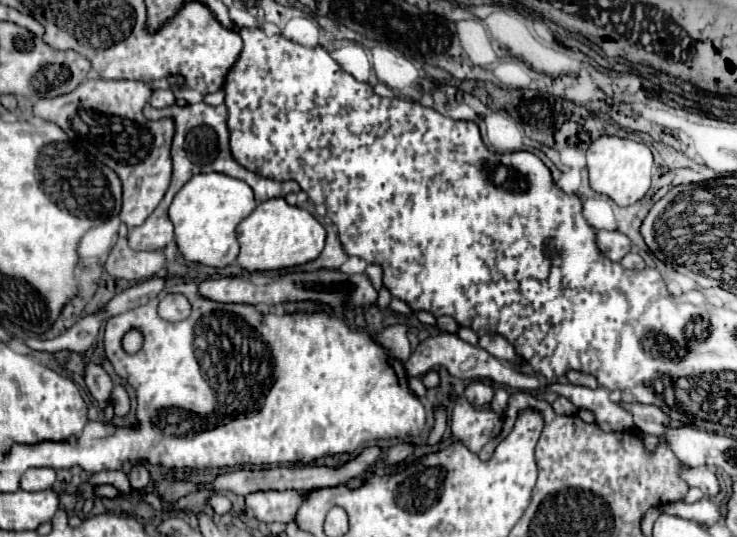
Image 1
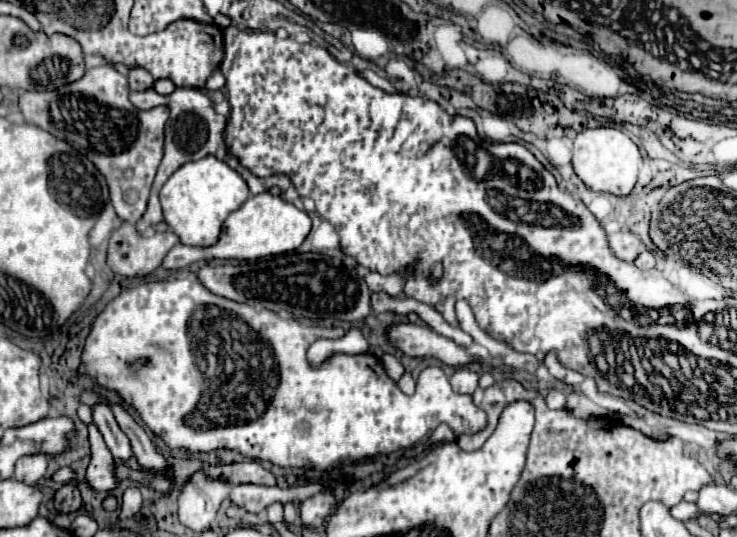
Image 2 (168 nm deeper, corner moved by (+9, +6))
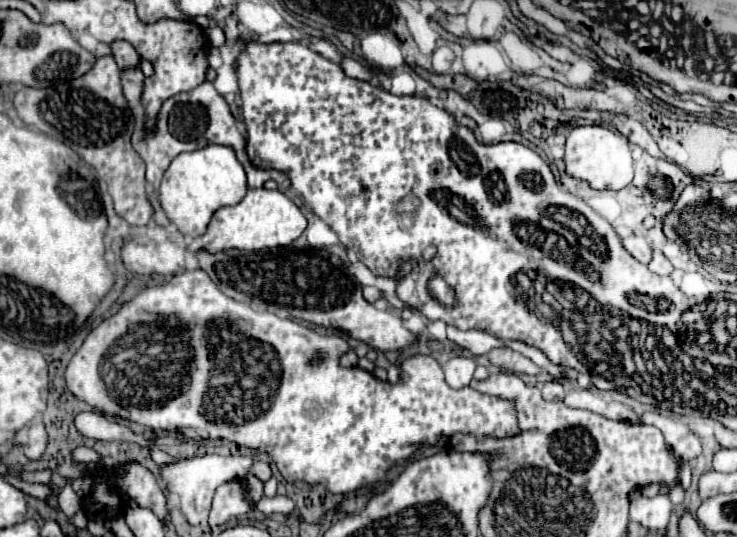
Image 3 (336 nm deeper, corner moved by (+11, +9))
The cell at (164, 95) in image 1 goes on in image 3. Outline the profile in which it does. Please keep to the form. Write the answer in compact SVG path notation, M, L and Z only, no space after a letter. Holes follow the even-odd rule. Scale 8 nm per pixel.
M114 42L112 44L112 56L114 56L120 70L130 70L130 68L140 66L140 56L128 42Z

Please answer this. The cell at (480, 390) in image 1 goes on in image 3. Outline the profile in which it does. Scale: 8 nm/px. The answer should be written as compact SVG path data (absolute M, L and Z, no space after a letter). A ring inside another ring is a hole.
M452 358L444 366L446 382L456 390L464 388L474 378L474 370L476 370L476 362L474 360L470 360L470 358Z

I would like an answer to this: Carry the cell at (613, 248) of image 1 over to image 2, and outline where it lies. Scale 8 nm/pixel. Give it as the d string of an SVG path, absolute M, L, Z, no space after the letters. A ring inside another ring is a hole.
M618 231L608 235L610 239L610 247L616 253L616 257L624 259L624 261L634 261L640 253L640 239L626 233L626 231Z

